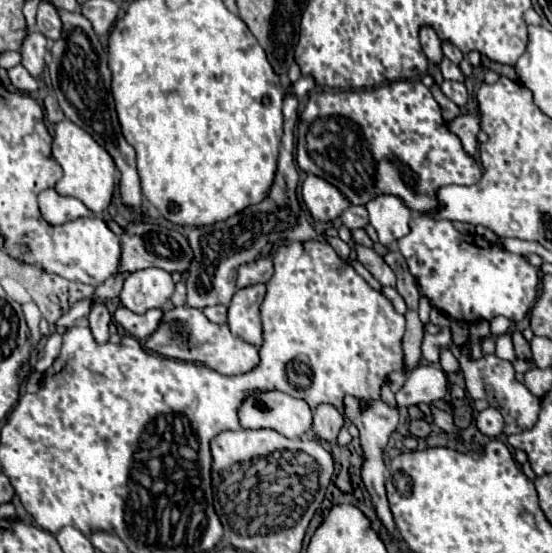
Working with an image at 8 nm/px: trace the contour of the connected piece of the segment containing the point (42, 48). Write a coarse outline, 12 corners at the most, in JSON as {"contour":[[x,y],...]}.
{"contour":[[31,31],[21,65],[35,79],[43,73],[47,39]]}

